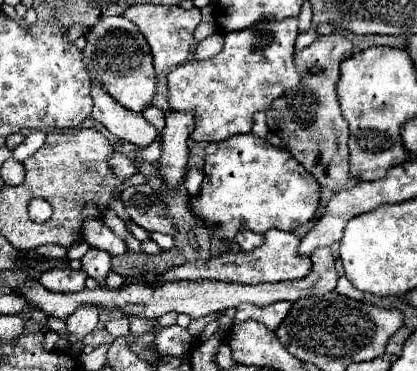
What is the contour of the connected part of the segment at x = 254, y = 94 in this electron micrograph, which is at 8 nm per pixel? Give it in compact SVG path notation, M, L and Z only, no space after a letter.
M298 18L282 20L262 20L254 28L244 28L242 32L226 32L224 48L220 54L200 62L186 62L168 74L168 104L174 112L192 112L196 126L190 138L196 142L220 142L234 134L246 134L252 130L252 118L256 112L266 110L276 96L284 96L288 90L300 84L300 74L294 68L294 42L298 36Z

